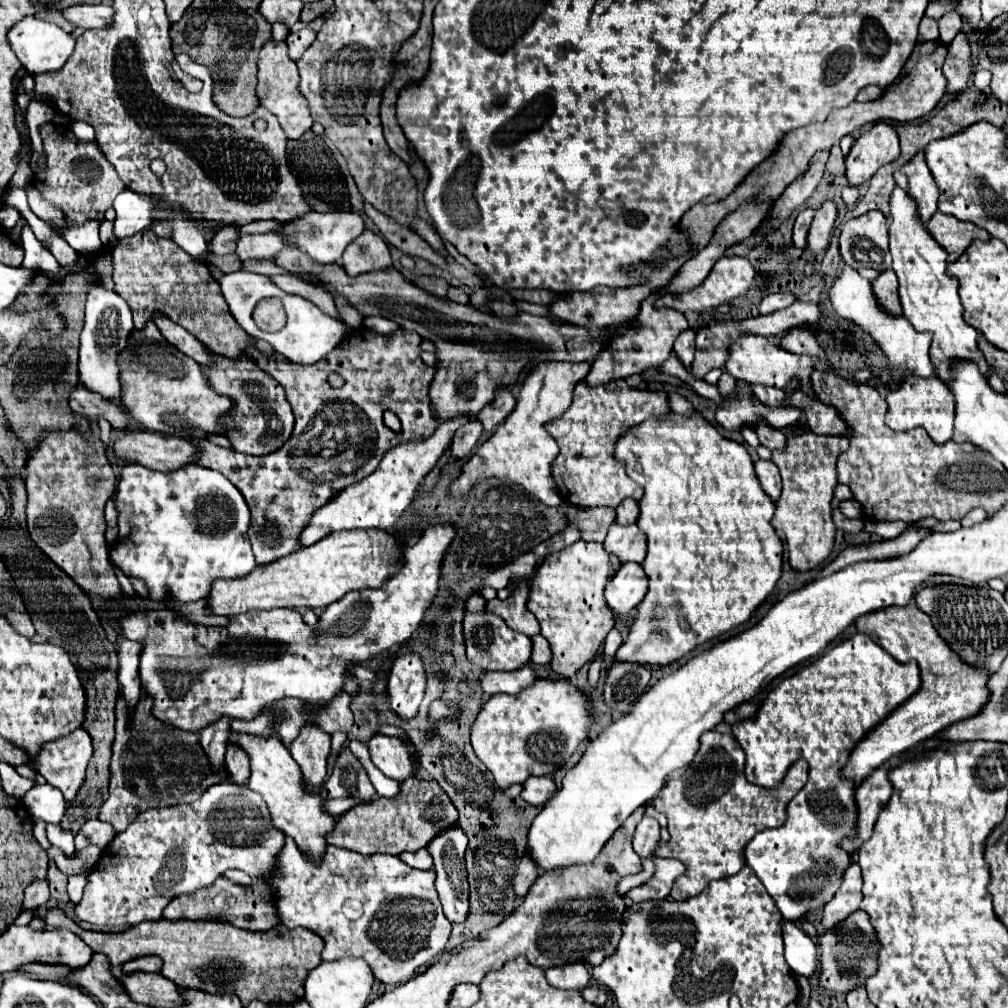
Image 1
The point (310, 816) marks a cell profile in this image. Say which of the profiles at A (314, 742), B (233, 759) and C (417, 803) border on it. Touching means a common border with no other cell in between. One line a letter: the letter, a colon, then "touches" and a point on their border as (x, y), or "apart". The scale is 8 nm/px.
A: touches (301, 771)
B: touches (248, 756)
C: touches (332, 829)

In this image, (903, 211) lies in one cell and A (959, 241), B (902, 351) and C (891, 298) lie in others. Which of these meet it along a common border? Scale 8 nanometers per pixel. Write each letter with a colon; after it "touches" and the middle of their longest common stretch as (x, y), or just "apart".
A: touches (937, 242)
B: touches (930, 341)
C: touches (897, 291)

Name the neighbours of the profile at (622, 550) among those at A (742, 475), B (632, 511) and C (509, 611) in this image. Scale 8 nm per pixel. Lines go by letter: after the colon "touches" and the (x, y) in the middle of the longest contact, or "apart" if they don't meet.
A: touches (646, 540)
B: touches (624, 524)
C: apart

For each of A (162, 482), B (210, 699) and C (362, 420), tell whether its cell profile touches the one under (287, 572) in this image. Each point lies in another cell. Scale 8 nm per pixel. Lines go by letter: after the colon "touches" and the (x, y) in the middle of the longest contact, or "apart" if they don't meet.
A: touches (229, 579)
B: touches (370, 589)
C: touches (281, 558)

